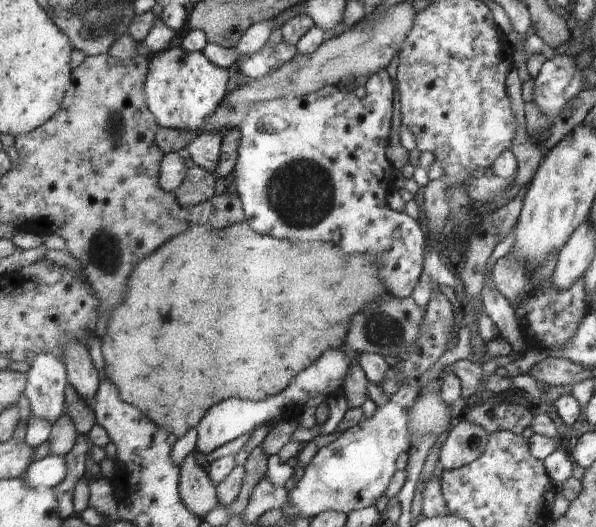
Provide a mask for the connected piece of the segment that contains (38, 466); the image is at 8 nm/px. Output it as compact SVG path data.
M50 454L42 460L34 461L28 472L24 472L24 482L32 488L53 488L58 486L66 476L66 456Z

